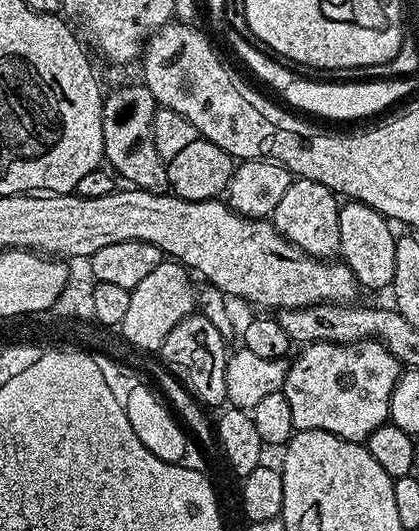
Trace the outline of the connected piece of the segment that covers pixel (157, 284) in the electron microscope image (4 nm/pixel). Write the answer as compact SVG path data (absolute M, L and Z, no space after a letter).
M166 258L156 266L156 270L152 270L152 274L147 274L136 287L130 289L128 314L124 314L120 332L126 335L132 347L157 353L164 346L164 338L168 338L172 326L180 323L185 316L195 315L194 284L189 275L191 273L183 265Z

